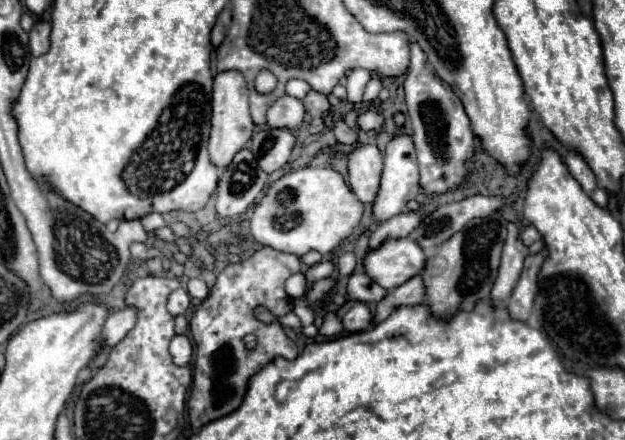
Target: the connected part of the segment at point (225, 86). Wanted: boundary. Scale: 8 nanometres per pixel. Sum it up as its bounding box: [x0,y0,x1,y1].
[208,70,254,166]

